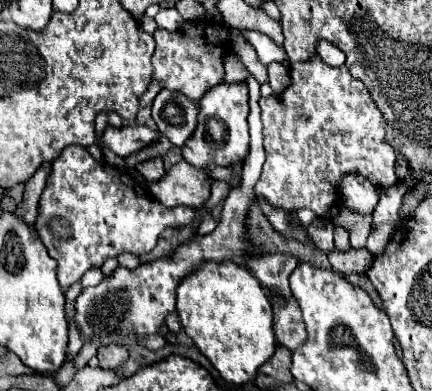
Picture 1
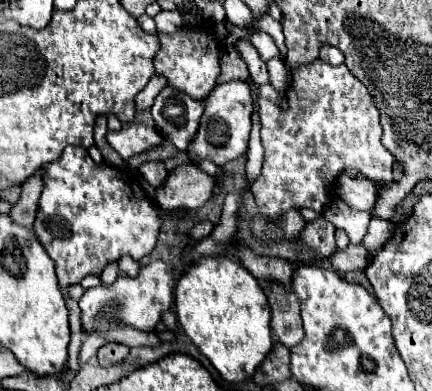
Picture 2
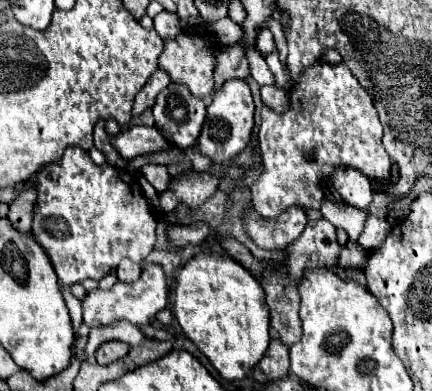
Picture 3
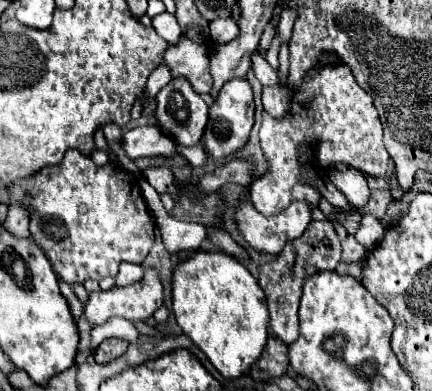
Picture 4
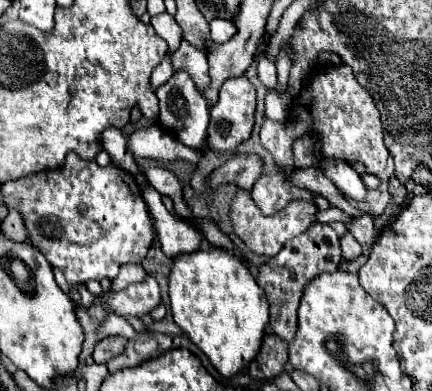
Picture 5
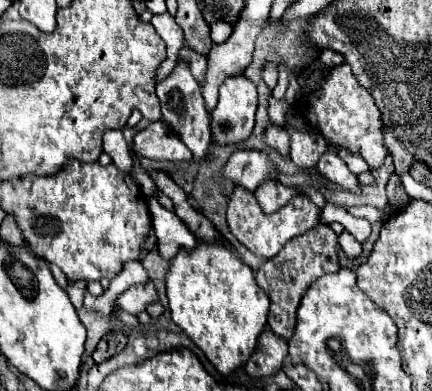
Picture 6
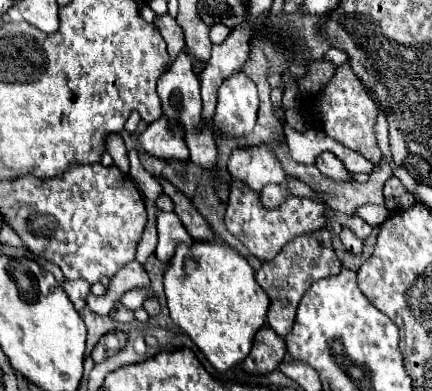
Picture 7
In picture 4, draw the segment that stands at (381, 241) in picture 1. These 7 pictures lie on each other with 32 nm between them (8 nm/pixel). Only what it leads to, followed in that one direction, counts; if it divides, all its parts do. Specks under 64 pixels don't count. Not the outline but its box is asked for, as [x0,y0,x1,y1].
[356,214,386,250]

